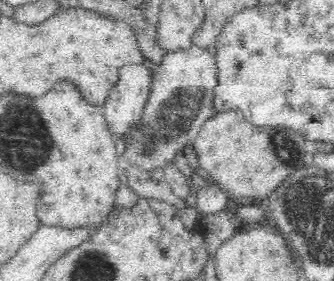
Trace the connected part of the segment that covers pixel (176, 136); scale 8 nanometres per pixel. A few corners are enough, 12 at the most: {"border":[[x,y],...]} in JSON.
{"border":[[192,44],[152,71],[124,157],[151,170],[216,112],[217,55]]}

